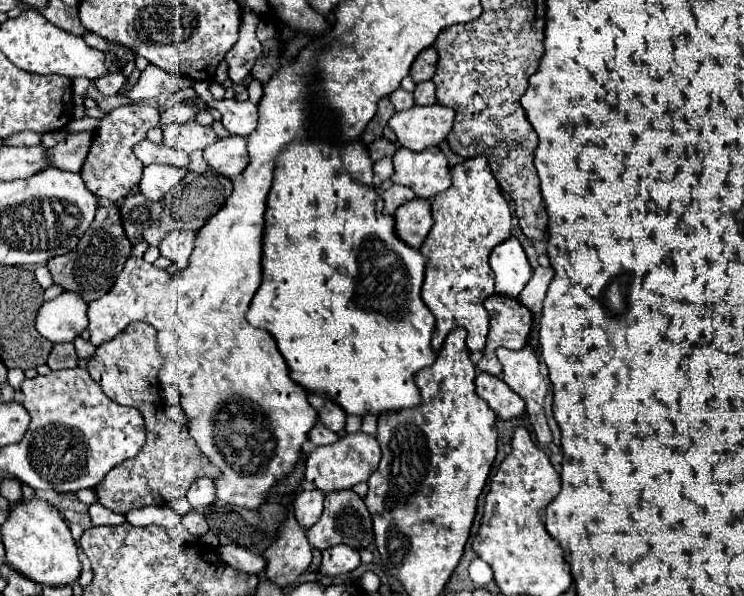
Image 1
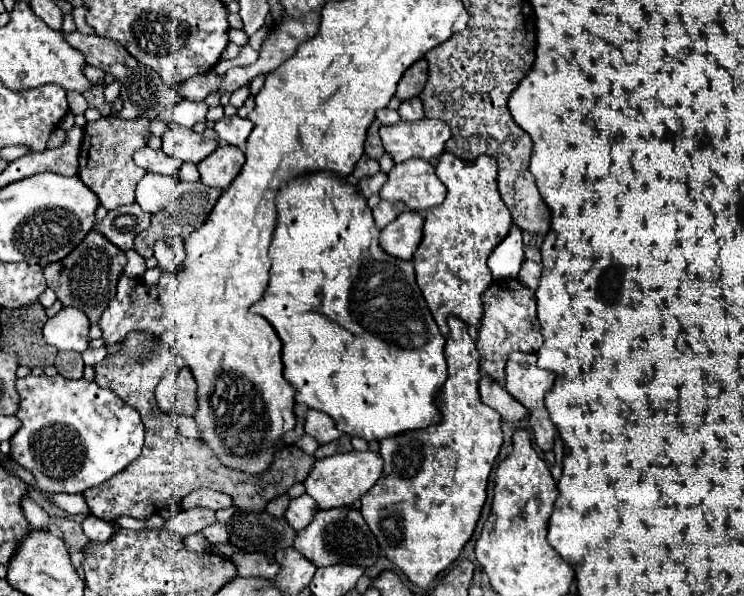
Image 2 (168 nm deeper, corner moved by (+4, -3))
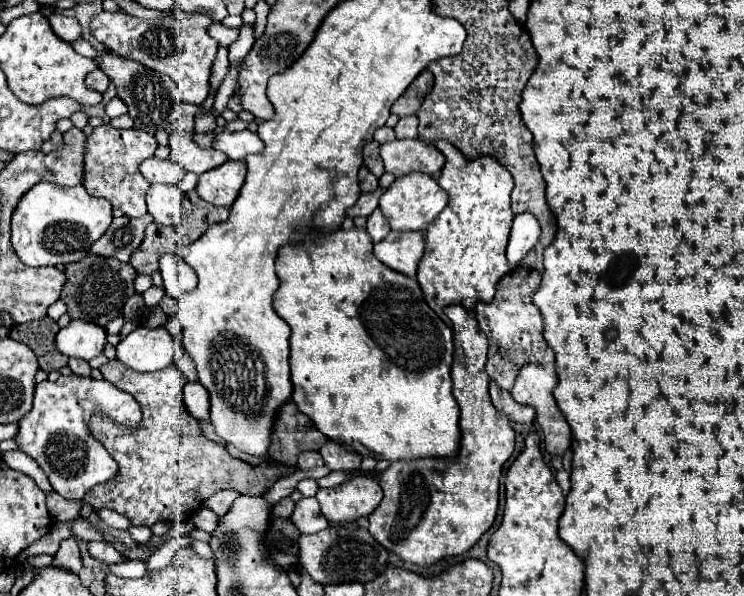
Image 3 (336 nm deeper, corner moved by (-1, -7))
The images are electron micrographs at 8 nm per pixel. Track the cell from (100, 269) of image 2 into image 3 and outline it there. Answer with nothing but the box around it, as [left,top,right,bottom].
[62,256,136,326]

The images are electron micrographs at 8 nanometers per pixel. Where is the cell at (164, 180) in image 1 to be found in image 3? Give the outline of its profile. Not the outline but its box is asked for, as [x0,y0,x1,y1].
[146,184,184,224]

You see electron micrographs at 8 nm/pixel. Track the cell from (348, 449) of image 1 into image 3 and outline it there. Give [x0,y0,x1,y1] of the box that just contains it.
[316,474,382,524]

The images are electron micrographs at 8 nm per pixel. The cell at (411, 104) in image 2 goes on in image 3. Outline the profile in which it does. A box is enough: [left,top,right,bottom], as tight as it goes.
[394,116,418,140]

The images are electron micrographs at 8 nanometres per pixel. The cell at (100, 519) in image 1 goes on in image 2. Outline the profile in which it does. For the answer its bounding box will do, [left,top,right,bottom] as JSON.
[83,514,113,540]

